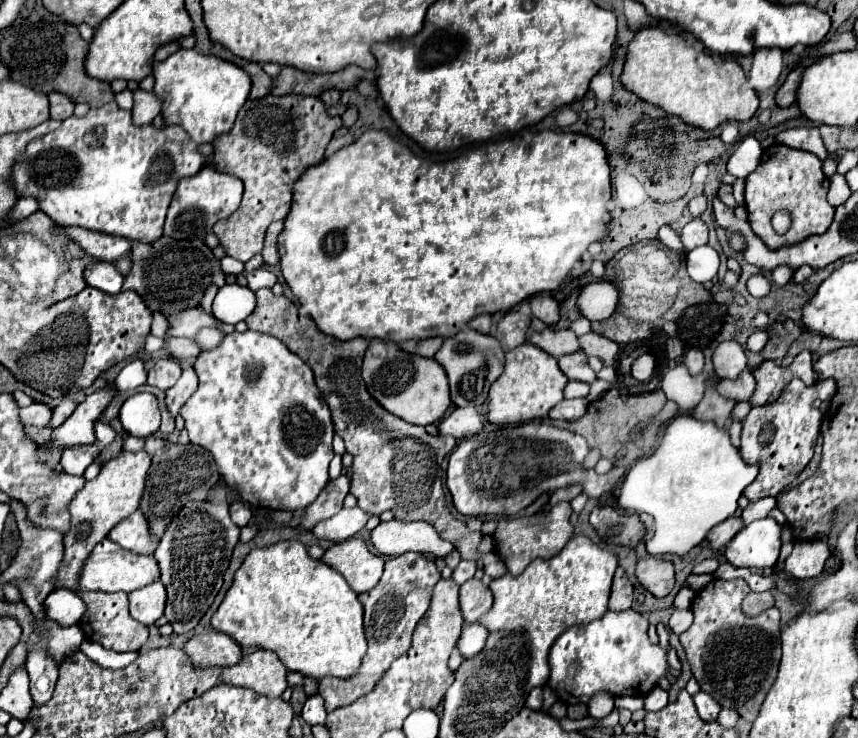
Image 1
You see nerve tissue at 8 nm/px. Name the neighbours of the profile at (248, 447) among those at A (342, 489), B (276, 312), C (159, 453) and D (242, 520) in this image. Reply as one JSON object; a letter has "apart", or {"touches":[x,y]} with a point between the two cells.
{"A":{"touches":[317,495]},"B":{"touches":[309,368]},"C":{"touches":[211,456]},"D":{"touches":[248,504]}}

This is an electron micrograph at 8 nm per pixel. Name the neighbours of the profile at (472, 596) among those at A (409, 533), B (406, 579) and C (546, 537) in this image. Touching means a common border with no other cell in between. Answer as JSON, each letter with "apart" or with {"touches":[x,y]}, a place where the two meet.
{"A":"apart","B":"apart","C":"apart"}

